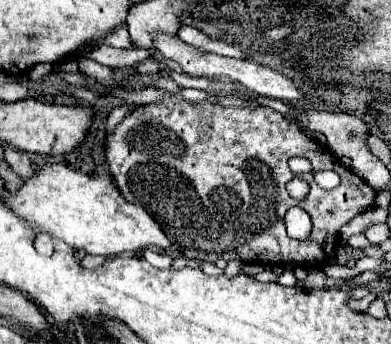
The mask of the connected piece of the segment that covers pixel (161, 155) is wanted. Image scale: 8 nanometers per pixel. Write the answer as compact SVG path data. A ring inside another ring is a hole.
M163 98L161 102L155 102L155 104L145 104L145 106L139 106L135 108L129 116L123 118L123 122L115 128L115 132L107 138L107 150L105 150L105 160L107 160L107 166L117 182L117 188L119 192L133 204L139 204L143 206L157 222L161 222L161 228L163 232L167 234L167 238L177 246L177 250L185 256L185 258L195 258L195 260L205 260L205 262L217 262L217 258L225 258L227 262L229 260L243 260L243 262L253 262L253 264L271 264L271 266L279 266L279 264L291 264L291 266L321 266L323 262L329 262L331 260L331 254L335 256L335 248L337 248L337 242L339 242L339 228L343 224L347 224L351 218L355 218L357 214L363 214L367 212L373 202L375 202L375 192L367 186L365 180L361 180L357 174L353 174L351 170L347 170L337 158L331 156L331 152L325 148L325 146L319 146L315 140L307 138L295 124L289 124L283 120L283 116L271 108L223 108L219 106L215 100L205 100L205 102L187 102L183 98ZM293 156L301 156L301 158L307 158L311 164L313 164L313 170L335 170L339 176L341 176L341 184L333 190L323 190L315 184L313 180L313 174L299 174L299 178L303 178L307 184L309 184L309 194L303 202L297 202L293 200L287 190L285 190L285 184L289 180L295 178L295 174L289 170L289 158ZM293 206L301 206L305 212L309 212L311 220L313 220L313 232L307 240L291 240L287 236L287 230L285 230L285 212Z

